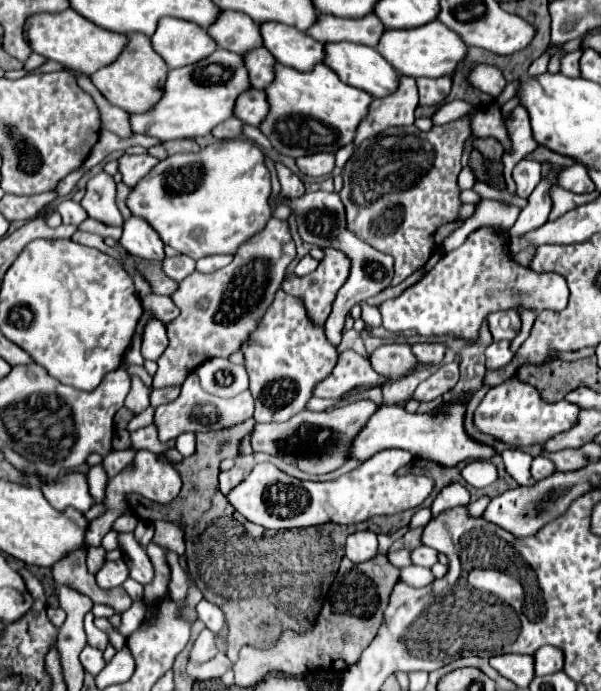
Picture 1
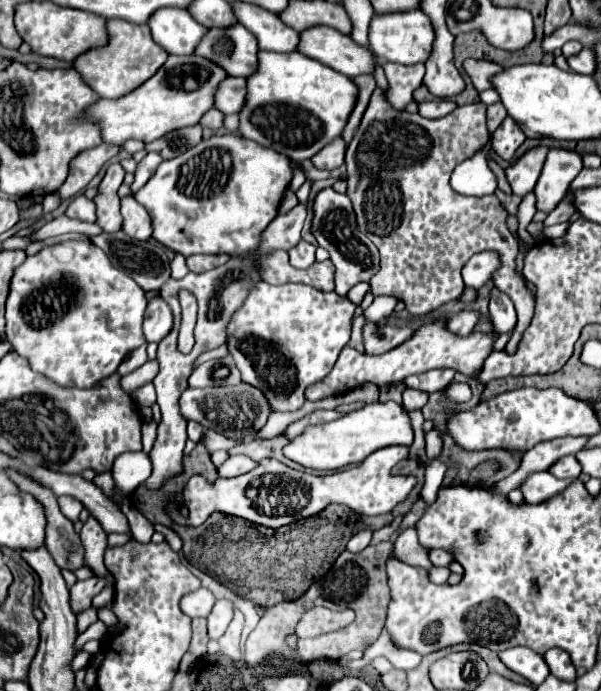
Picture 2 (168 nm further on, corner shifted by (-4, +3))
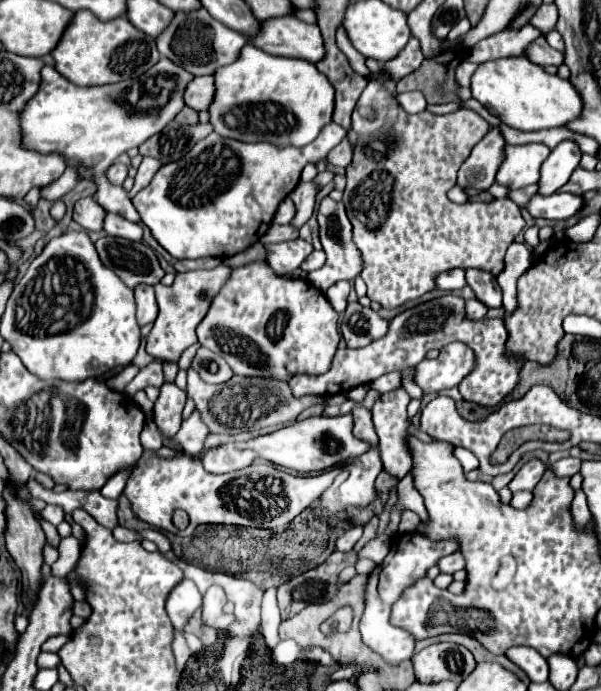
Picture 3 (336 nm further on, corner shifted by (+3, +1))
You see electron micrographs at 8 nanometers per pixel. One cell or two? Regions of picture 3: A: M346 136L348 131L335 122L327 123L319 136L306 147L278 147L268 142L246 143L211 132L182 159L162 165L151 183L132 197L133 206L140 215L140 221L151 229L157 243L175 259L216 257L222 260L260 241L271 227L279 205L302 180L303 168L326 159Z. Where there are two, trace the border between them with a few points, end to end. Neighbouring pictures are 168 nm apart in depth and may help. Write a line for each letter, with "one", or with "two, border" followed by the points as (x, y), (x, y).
A: one

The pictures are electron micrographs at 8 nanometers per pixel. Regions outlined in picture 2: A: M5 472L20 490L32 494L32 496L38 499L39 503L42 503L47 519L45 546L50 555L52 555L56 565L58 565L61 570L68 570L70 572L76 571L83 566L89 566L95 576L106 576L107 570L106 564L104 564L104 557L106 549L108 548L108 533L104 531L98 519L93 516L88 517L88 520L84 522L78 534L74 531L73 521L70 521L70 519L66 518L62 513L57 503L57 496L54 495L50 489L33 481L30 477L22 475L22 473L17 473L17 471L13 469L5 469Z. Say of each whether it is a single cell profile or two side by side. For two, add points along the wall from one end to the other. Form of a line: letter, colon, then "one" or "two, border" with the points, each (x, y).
A: two, border (79, 533), (84, 550), (85, 565)

